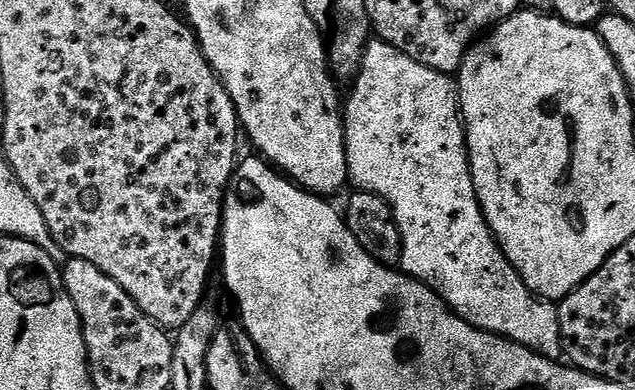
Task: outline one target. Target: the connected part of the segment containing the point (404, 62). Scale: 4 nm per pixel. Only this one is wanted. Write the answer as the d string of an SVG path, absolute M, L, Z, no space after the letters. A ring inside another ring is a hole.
M371 41L367 44L366 51L363 52L363 64L359 67L359 73L353 80L355 88L351 91L351 96L345 99L345 130L347 133L347 173L352 184L356 188L377 193L383 196L393 209L395 220L399 226L399 232L403 238L403 258L401 260L401 270L403 274L410 275L418 283L424 283L429 289L433 289L447 303L447 306L459 315L469 325L473 325L478 331L487 331L491 335L500 335L502 339L513 341L522 347L528 347L530 351L544 355L547 359L558 360L563 355L563 345L559 342L561 325L559 324L559 309L554 302L540 299L534 295L521 281L517 269L505 257L505 253L500 249L499 242L491 232L491 227L487 223L487 218L483 216L483 210L479 204L479 198L473 185L471 176L471 162L467 156L467 129L463 125L461 114L461 104L459 101L459 88L456 80L450 75L443 75L437 69L429 69L413 57L401 53L393 45L382 41Z

